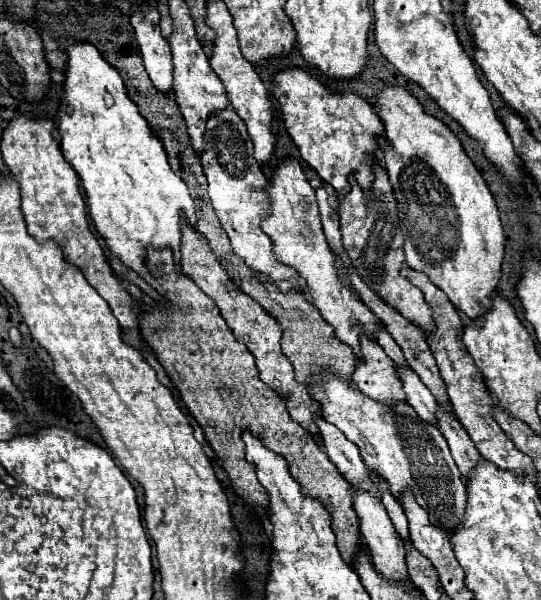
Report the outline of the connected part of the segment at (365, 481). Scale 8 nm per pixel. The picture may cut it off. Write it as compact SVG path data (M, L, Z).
M315 415L315 423L319 427L321 445L325 447L325 453L337 465L341 475L355 487L373 491L377 497L381 497L379 489L373 485L373 481L367 475L367 467L363 465L363 459L359 457L359 449L355 447L355 443L347 441L347 437L343 437L343 433L339 433L339 429L327 423L321 415Z

